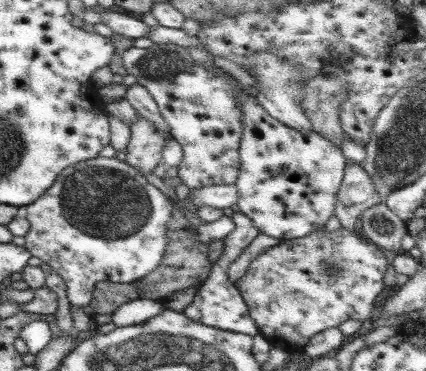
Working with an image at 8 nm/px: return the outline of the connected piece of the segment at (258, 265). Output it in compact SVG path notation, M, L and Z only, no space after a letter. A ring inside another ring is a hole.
M343 227L335 231L325 231L325 229L321 228L315 230L313 233L307 234L307 236L303 236L303 238L295 238L291 241L281 241L275 245L269 245L254 260L251 260L249 267L245 270L245 274L237 279L234 285L237 287L239 295L241 295L243 302L245 302L247 306L251 320L254 320L254 323L258 326L259 332L270 346L273 348L281 348L281 350L285 350L285 352L288 353L294 353L301 351L301 348L307 344L309 338L315 336L315 334L319 334L322 330L337 327L341 322L345 322L345 320L364 321L366 318L369 318L371 310L373 310L375 296L385 288L385 284L383 284L383 274L385 274L389 258L389 255L377 245L368 242L364 238L360 238L357 232L351 233L351 231L343 229Z

